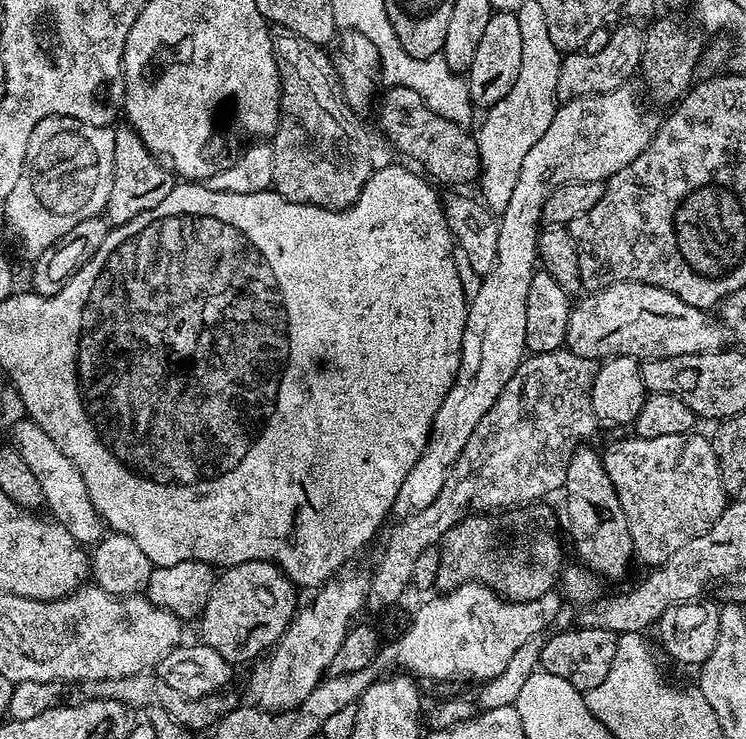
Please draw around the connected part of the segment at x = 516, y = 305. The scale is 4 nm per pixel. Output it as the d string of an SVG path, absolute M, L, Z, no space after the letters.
M625 86L613 92L579 96L563 101L557 107L546 134L542 134L542 138L538 138L538 142L534 142L534 147L527 152L522 162L522 174L518 174L518 182L514 182L514 191L510 193L510 202L498 216L498 262L494 270L490 270L490 274L481 279L478 294L474 294L474 298L468 301L466 330L462 334L460 369L446 398L442 400L442 406L438 408L438 414L434 416L432 435L428 437L423 454L418 458L418 462L414 462L414 470L406 474L402 490L398 490L398 498L391 510L393 517L403 518L418 510L424 510L426 506L430 506L430 502L434 502L434 498L438 498L442 486L446 486L448 469L454 466L466 442L470 442L474 426L478 426L478 422L486 418L486 410L490 410L490 406L498 402L498 394L506 390L506 382L514 378L520 361L526 355L526 294L530 294L530 282L538 270L536 237L550 194L554 194L558 186L574 182L607 182L614 174L618 174L618 170L622 170L622 166L630 166L630 162L634 162L634 158L638 158L638 154L642 154L652 141L653 129L648 129L648 120L630 89L631 87Z

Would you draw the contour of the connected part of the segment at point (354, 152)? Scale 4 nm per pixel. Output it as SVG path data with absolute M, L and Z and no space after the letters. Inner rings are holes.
M279 26L272 28L272 53L276 59L278 66L278 74L280 75L280 121L276 127L275 132L270 137L270 147L274 154L274 178L272 179L272 188L282 198L286 198L295 204L314 204L319 208L334 208L342 209L349 208L351 204L355 204L358 194L364 189L364 183L367 182L368 177L374 171L374 163L368 157L368 152L364 148L359 148L356 145L356 139L363 134L364 128L359 124L357 113L353 112L347 104L344 103L341 93L338 91L337 85L334 83L333 77L324 69L322 61L316 57L317 49L309 44L306 40L301 40L299 36L295 36L290 30L281 28Z

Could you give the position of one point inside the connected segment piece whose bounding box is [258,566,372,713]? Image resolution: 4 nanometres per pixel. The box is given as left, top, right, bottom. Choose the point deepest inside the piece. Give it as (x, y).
(306, 649)

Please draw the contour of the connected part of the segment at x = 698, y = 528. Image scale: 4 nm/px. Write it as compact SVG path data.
M635 434L629 440L616 440L608 449L603 449L602 459L606 466L606 474L610 474L610 482L614 482L614 490L618 490L618 498L622 502L622 510L626 510L626 518L630 522L632 547L635 555L647 566L655 566L666 562L670 554L690 542L690 538L698 538L698 534L706 534L714 522L724 513L730 503L729 493L724 491L720 467L716 461L716 451L712 448L709 437L697 434L666 434L663 438L642 438Z

